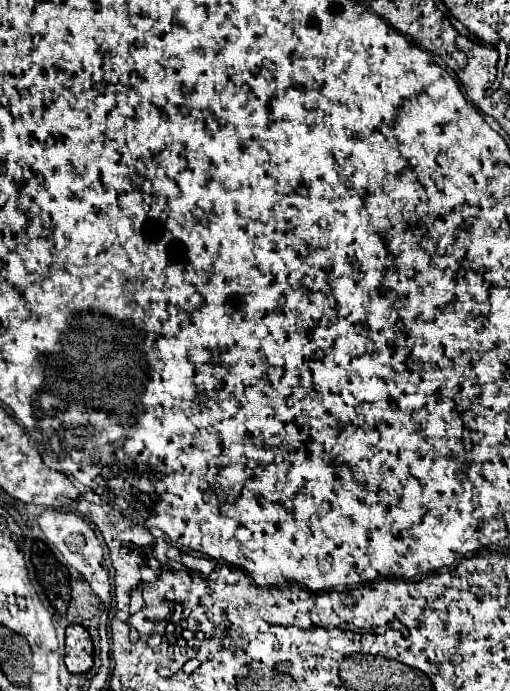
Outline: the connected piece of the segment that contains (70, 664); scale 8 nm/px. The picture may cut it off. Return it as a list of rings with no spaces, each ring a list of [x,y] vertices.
[[[81,625],[67,627],[65,665],[71,673],[87,673],[93,667],[93,643]]]

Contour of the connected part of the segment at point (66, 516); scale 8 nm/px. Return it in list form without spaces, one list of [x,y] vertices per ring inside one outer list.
[[[45,509],[39,515],[39,527],[45,533],[45,537],[61,551],[65,561],[83,575],[83,579],[91,585],[91,589],[100,597],[105,608],[109,609],[112,597],[109,571],[103,565],[103,547],[95,531],[77,513],[63,513],[55,509]]]

